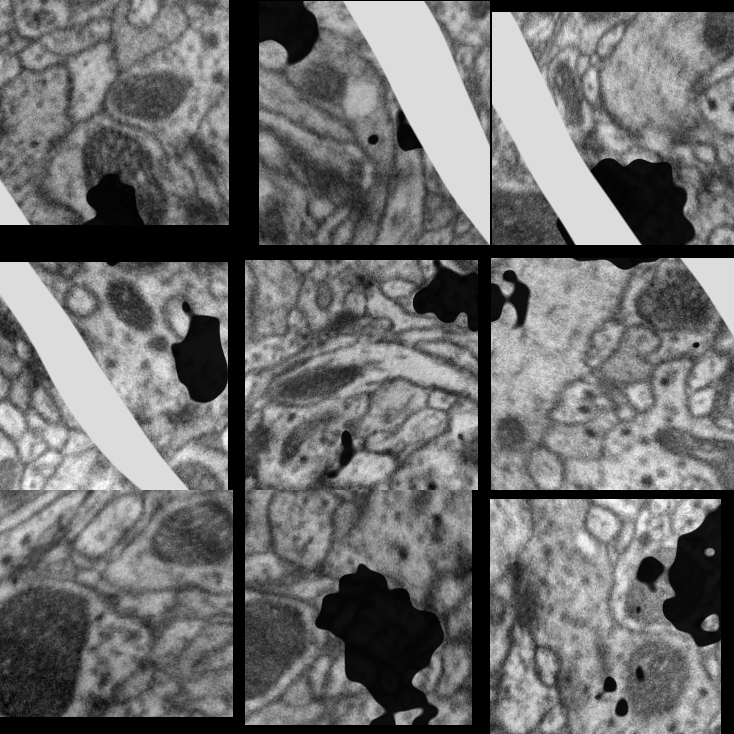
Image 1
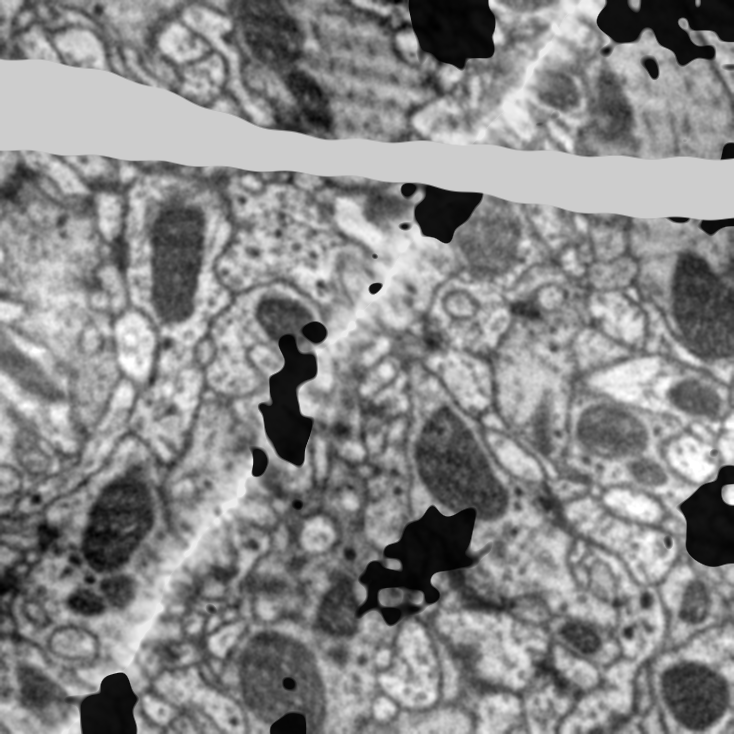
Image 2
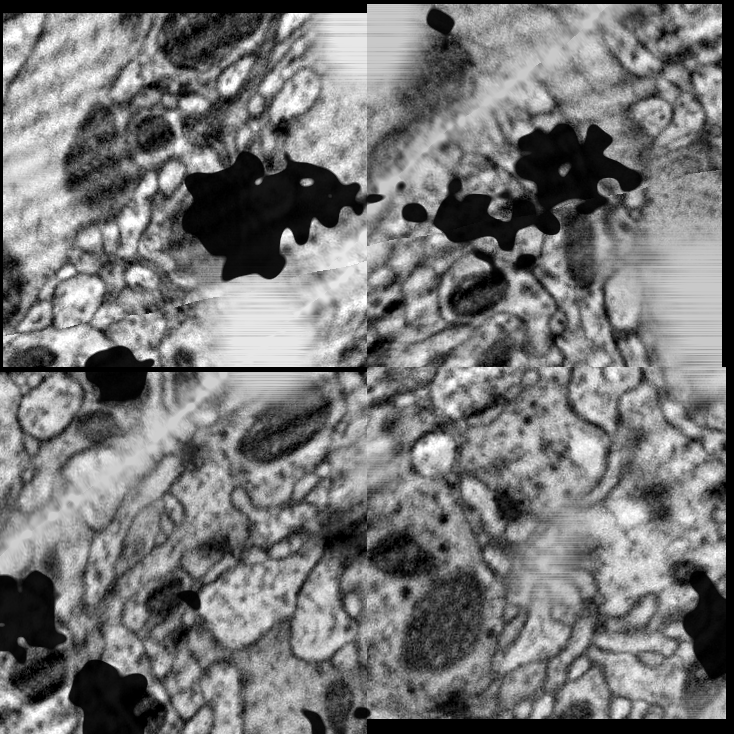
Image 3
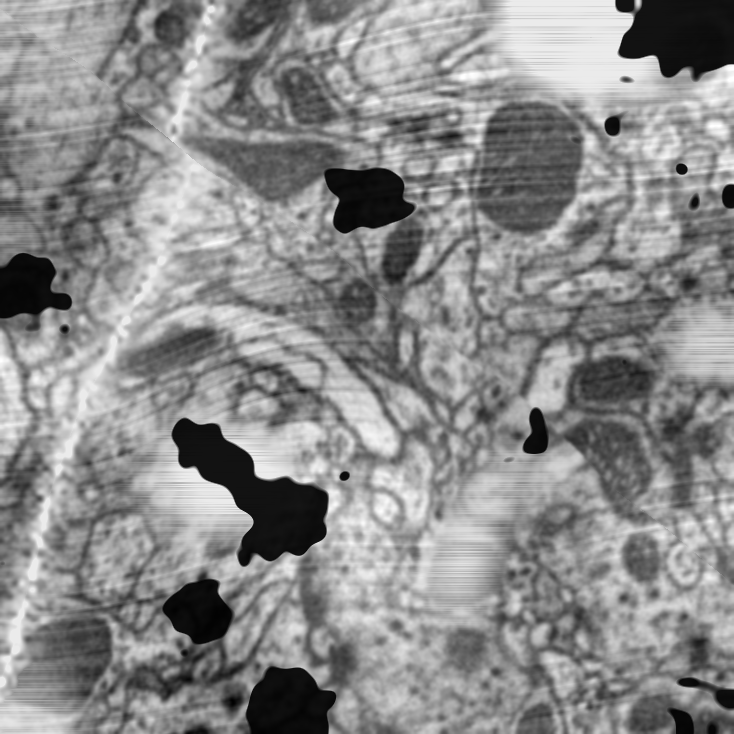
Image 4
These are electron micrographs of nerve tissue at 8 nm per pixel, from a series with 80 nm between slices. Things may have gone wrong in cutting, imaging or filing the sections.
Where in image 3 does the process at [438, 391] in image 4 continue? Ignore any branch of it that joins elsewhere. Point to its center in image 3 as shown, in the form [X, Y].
[477, 286]

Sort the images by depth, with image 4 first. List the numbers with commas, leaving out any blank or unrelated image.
4, 1, 2, 3

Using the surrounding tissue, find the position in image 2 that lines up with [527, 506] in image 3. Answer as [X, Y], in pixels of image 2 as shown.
[217, 572]

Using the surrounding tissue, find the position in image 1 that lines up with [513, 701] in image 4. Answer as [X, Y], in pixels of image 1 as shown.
[701, 722]

